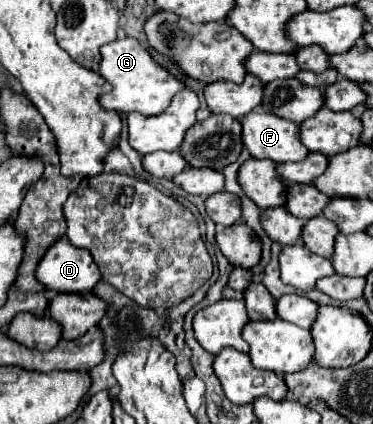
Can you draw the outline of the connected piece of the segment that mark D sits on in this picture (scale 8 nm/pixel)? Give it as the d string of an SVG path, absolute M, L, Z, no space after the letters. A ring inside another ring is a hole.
M57 239L41 257L35 277L45 289L59 293L83 293L91 291L101 279L91 253L85 249L73 249L69 241Z

